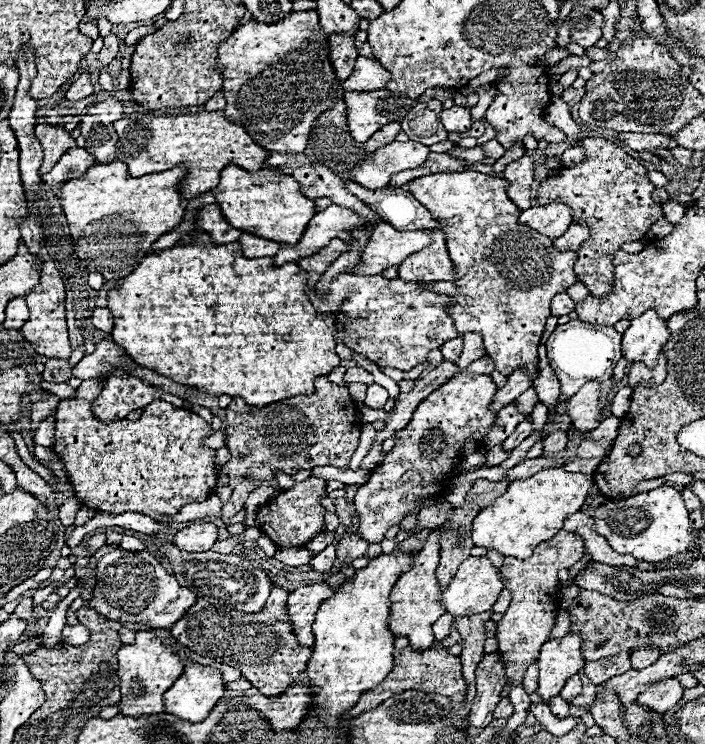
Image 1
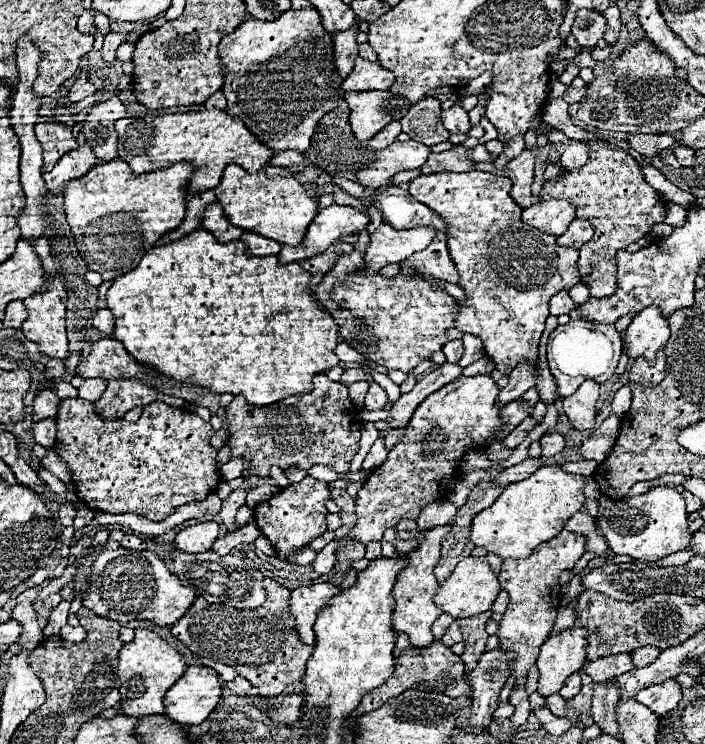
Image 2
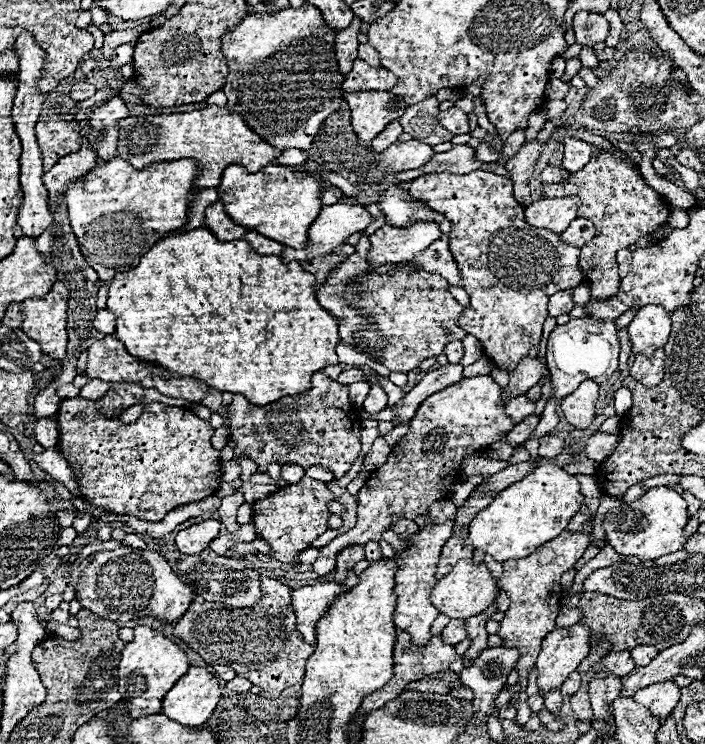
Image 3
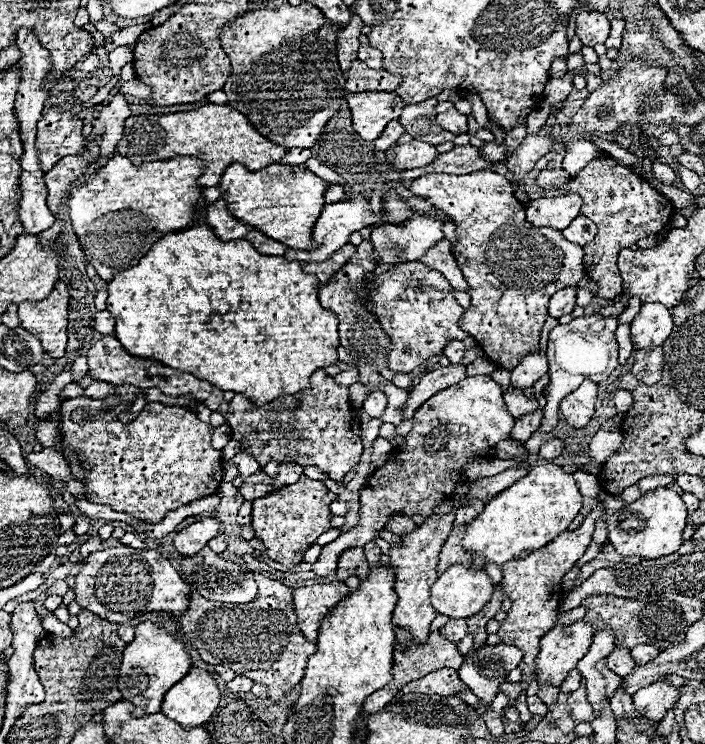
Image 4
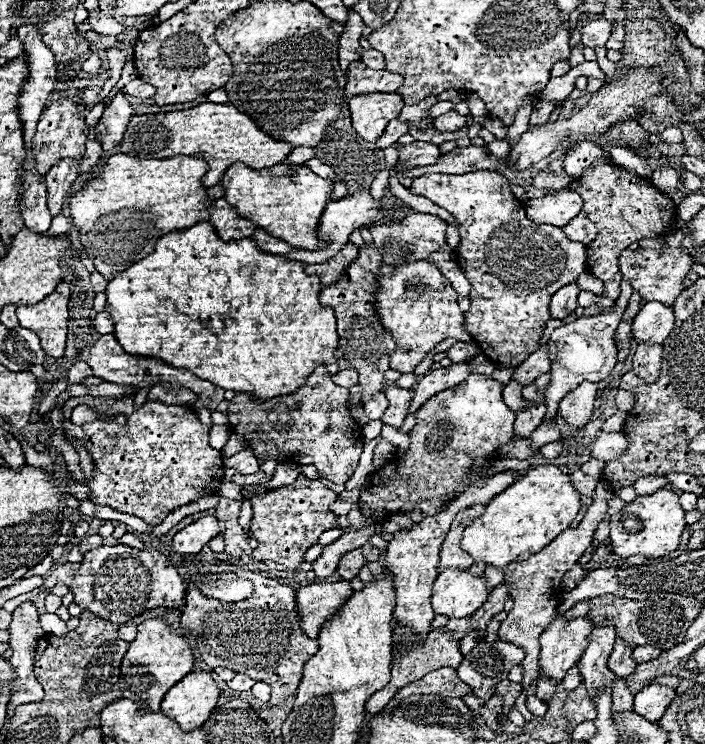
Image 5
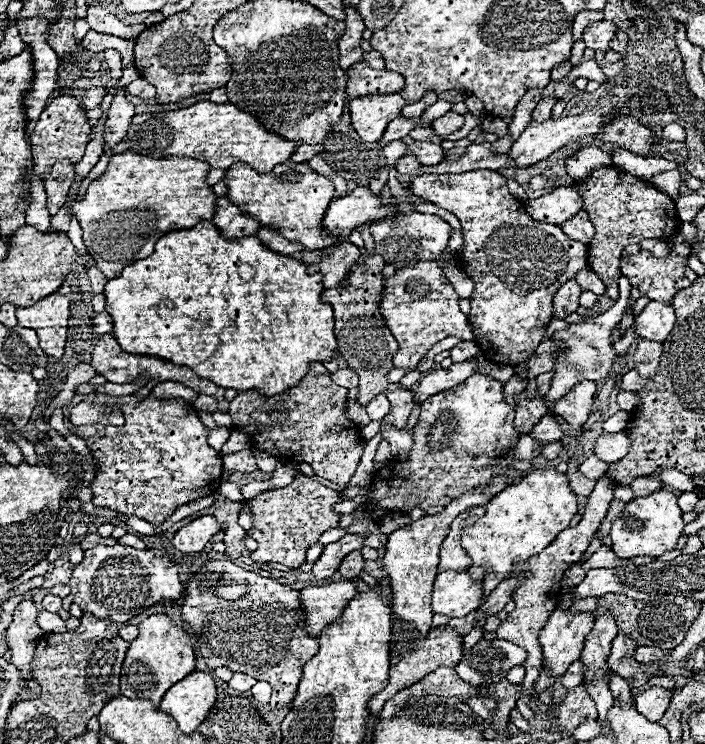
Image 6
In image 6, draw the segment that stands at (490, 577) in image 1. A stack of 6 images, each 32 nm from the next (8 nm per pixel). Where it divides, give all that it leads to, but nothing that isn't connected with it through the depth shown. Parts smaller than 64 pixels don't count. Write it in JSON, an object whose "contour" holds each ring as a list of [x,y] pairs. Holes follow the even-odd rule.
{"contour":[[[444,570],[436,576],[432,590],[432,610],[434,614],[444,614],[448,618],[462,618],[472,610],[478,610],[484,600],[484,586],[472,580],[468,572]]]}

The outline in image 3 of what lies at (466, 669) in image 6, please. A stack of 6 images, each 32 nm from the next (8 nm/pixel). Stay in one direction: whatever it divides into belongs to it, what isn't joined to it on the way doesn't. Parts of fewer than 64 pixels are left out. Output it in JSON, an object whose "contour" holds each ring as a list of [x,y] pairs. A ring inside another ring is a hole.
{"contour":[[[486,648],[472,666],[462,670],[460,680],[474,692],[474,724],[488,722],[488,716],[494,712],[494,700],[504,688],[516,660],[518,652],[514,648]]]}

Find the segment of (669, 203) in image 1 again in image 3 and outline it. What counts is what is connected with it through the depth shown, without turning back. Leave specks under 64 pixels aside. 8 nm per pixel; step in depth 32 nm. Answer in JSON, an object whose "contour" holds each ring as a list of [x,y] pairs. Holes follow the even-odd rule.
{"contour":[[[670,206],[670,214],[668,214],[666,224],[672,228],[682,228],[682,226],[686,226],[686,222],[688,222],[688,214],[682,208]]]}

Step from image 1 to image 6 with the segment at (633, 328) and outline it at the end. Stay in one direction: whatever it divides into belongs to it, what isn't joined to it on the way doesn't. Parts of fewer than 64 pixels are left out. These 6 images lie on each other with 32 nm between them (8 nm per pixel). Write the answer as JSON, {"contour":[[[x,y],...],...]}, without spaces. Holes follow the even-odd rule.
{"contour":[[[648,302],[644,310],[634,320],[636,338],[646,338],[652,342],[664,342],[666,336],[672,332],[676,322],[674,308],[666,302]]]}

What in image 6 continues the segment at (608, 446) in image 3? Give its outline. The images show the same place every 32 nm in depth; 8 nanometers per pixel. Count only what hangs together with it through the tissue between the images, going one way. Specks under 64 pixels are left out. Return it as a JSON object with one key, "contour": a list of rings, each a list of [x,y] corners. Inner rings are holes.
{"contour":[[[624,432],[616,434],[600,434],[600,438],[594,444],[594,454],[604,462],[614,462],[616,458],[622,458],[628,452],[630,440]]]}

